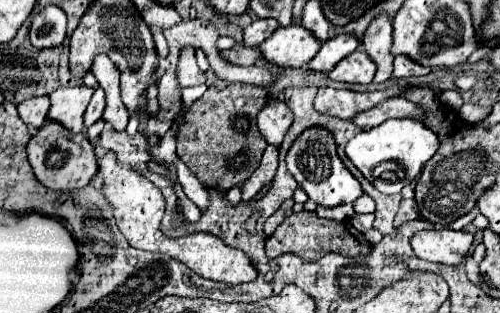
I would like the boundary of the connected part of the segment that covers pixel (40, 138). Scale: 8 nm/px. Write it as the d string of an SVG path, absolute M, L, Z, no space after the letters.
M55 121L45 123L35 133L35 137L31 137L31 141L27 145L27 157L31 163L33 175L37 177L37 181L41 185L45 185L47 189L53 189L53 191L73 191L73 189L81 189L81 187L89 185L89 181L97 173L97 157L95 157L89 141L85 143L85 147L87 147L87 151L85 151L85 155L81 155L83 153L81 145L75 143L73 137L67 135L67 131L63 127L55 125Z

